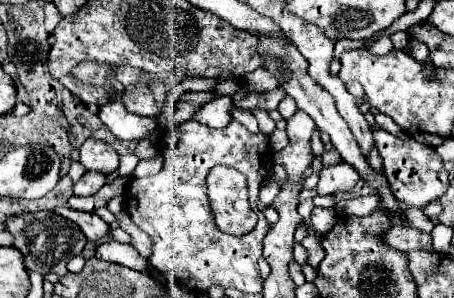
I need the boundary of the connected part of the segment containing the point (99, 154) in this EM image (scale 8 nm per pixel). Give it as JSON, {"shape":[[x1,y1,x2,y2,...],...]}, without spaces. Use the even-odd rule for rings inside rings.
{"shape":[[90,137,80,147,80,163,86,167,86,171,108,175,118,169,118,153,108,143]]}

